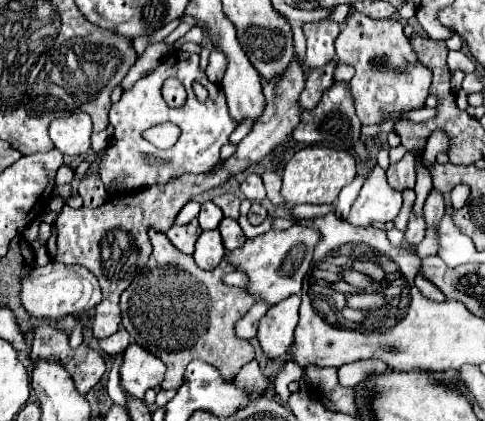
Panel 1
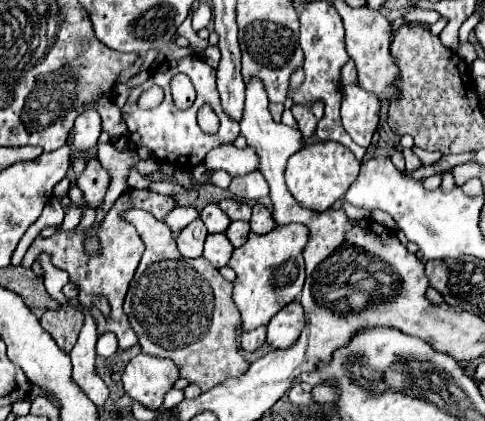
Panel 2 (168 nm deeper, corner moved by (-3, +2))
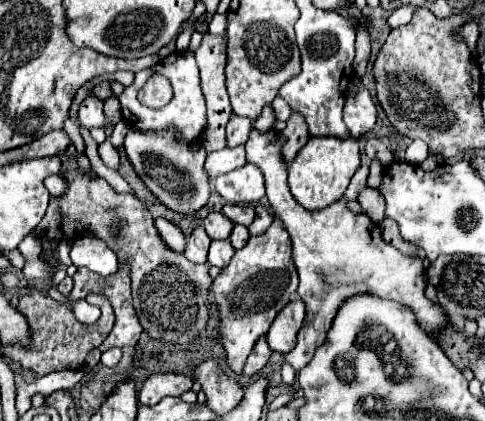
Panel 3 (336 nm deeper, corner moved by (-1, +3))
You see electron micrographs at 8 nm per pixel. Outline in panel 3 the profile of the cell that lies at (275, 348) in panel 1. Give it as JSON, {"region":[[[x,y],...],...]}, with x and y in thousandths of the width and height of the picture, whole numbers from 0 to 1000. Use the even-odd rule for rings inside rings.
{"region":[[[619,708],[598,713],[598,722],[590,722],[581,741],[573,741],[565,770],[548,793],[557,831],[594,841],[610,822],[610,793],[627,765],[627,751],[631,751],[627,717]]]}

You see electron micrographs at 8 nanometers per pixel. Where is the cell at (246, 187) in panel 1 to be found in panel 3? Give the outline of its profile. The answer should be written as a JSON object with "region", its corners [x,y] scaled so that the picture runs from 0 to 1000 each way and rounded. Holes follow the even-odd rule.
{"region":[[[507,390],[441,428],[445,456],[474,485],[520,485],[544,466],[544,418],[532,394]]]}

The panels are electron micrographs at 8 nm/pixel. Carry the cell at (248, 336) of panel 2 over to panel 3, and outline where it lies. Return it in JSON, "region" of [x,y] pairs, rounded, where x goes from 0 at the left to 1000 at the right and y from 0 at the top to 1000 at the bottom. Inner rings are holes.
{"region":[[[548,803],[532,808],[532,817],[524,822],[524,836],[520,836],[520,841],[511,846],[511,855],[507,855],[503,888],[507,888],[507,893],[524,893],[524,888],[540,884],[540,874],[553,865],[557,846],[561,846],[561,831],[553,827],[553,817],[548,817]]]}

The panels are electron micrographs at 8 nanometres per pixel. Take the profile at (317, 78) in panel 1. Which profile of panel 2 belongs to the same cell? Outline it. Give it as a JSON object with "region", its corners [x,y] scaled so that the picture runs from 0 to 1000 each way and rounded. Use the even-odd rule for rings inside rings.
{"region":[[[647,240],[643,249],[606,249],[602,254],[602,273],[614,287],[614,306],[627,321],[627,335],[639,330],[652,311],[652,292],[664,283],[668,273],[668,245]]]}

